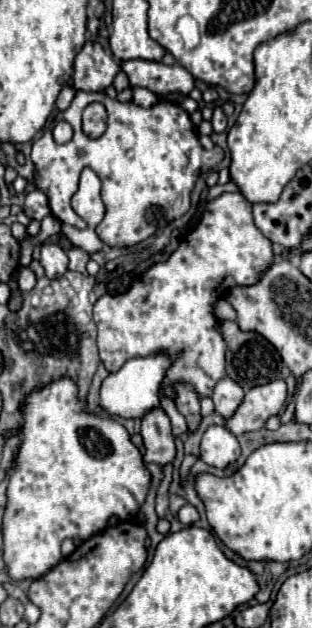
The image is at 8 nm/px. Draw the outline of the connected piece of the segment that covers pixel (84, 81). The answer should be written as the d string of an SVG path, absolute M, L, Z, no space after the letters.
M86 42L74 60L72 84L84 92L104 92L120 70L116 58L98 42Z

